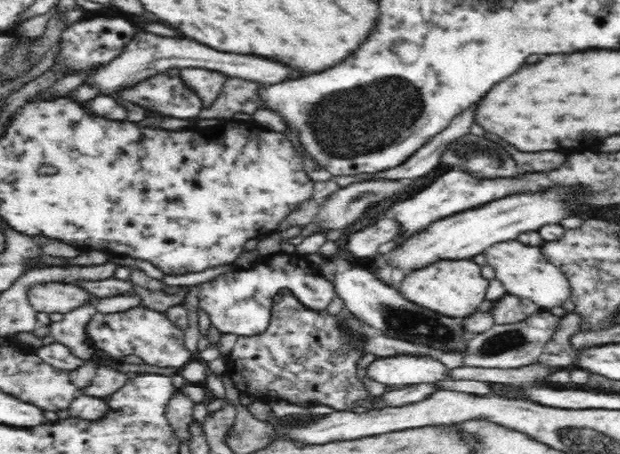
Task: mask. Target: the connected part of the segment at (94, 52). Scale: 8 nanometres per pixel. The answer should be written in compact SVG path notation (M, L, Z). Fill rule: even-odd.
M84 17L82 20L71 23L63 32L56 63L67 67L69 73L107 66L111 60L123 52L127 41L133 40L133 32L137 29L137 25L127 22L123 17Z

